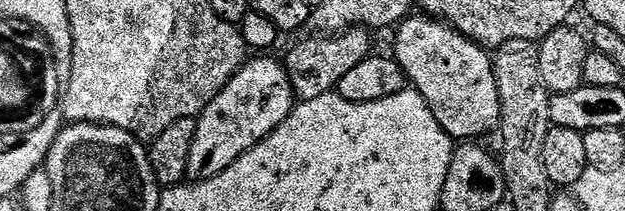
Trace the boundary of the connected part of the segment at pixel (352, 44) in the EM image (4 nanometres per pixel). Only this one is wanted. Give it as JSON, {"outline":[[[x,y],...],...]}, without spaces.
{"outline":[[[348,27],[346,31],[315,37],[319,39],[303,39],[293,44],[285,58],[285,66],[296,100],[304,103],[313,101],[313,97],[332,94],[338,88],[341,77],[346,77],[356,65],[361,65],[361,61],[371,58],[371,35],[366,27]]]}

